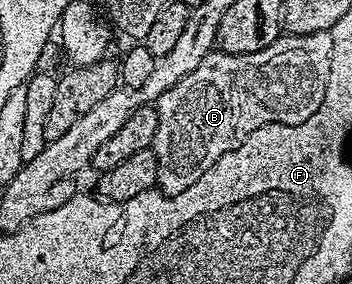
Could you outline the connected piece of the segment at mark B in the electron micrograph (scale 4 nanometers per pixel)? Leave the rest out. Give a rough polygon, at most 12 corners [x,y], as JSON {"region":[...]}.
{"region":[[331,33],[213,52],[154,103],[174,195],[321,107]]}

